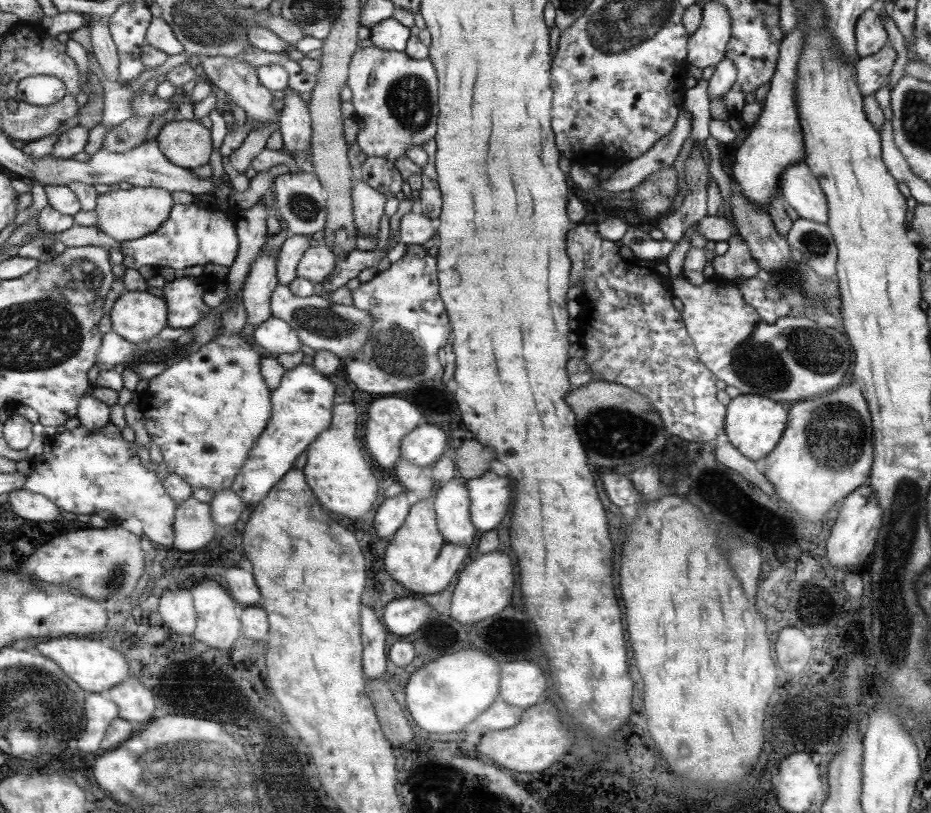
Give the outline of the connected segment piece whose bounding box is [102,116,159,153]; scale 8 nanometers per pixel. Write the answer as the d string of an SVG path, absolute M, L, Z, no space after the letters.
M133 116L106 134L102 148L120 153L140 146L146 141L147 131L159 116Z

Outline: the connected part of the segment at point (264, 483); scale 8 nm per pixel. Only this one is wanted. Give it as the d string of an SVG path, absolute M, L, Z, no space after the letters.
M302 363L286 371L278 388L272 391L272 400L273 416L231 486L247 504L257 504L269 496L292 468L296 458L330 428L330 420L333 420L334 386L326 375L312 364Z

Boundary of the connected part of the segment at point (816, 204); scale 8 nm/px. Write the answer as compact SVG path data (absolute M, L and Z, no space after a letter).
M805 162L786 166L778 183L786 205L792 207L800 218L821 224L829 222L827 196L817 175L813 174Z

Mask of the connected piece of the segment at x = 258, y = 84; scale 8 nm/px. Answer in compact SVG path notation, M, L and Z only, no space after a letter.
M208 56L202 58L202 64L200 63L199 66L202 67L208 81L216 89L222 93L226 93L228 100L240 106L247 117L254 118L254 129L279 117L278 110L272 105L274 96L271 95L270 90L258 78L257 68L246 62L241 56L232 56L232 58L226 58L226 56Z

